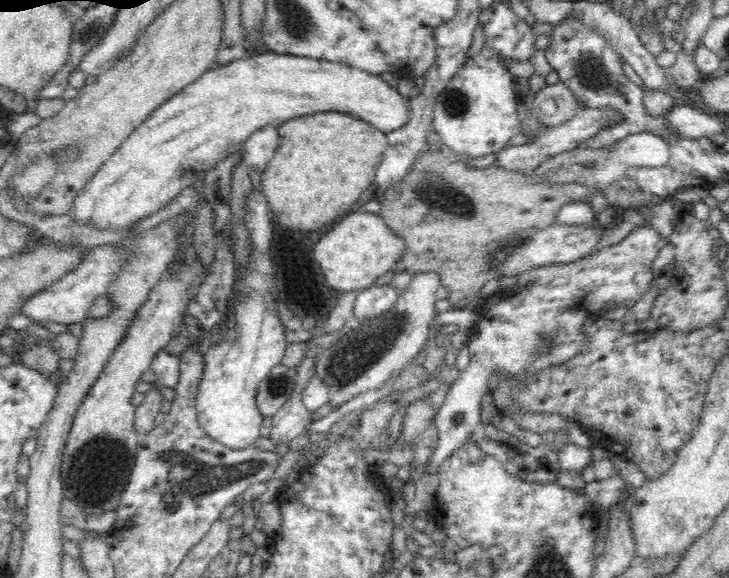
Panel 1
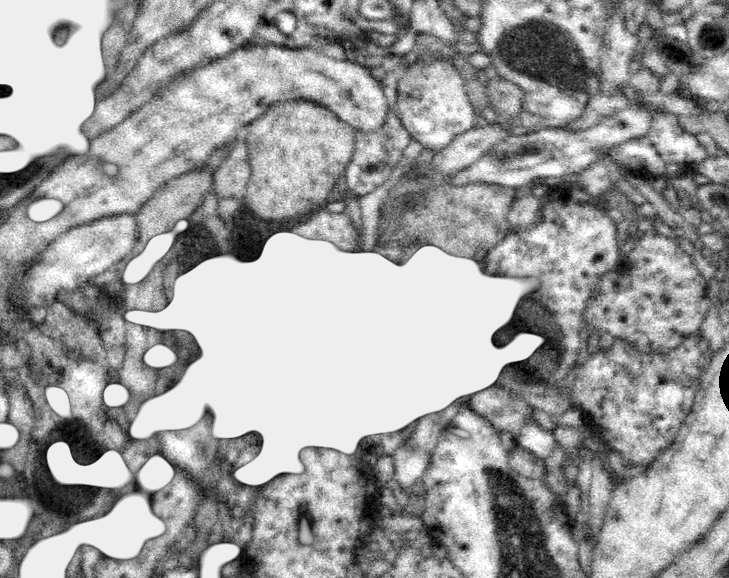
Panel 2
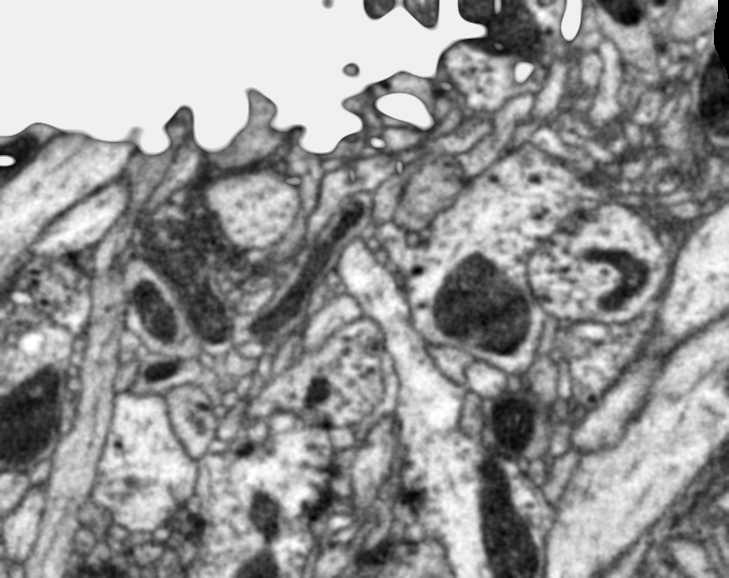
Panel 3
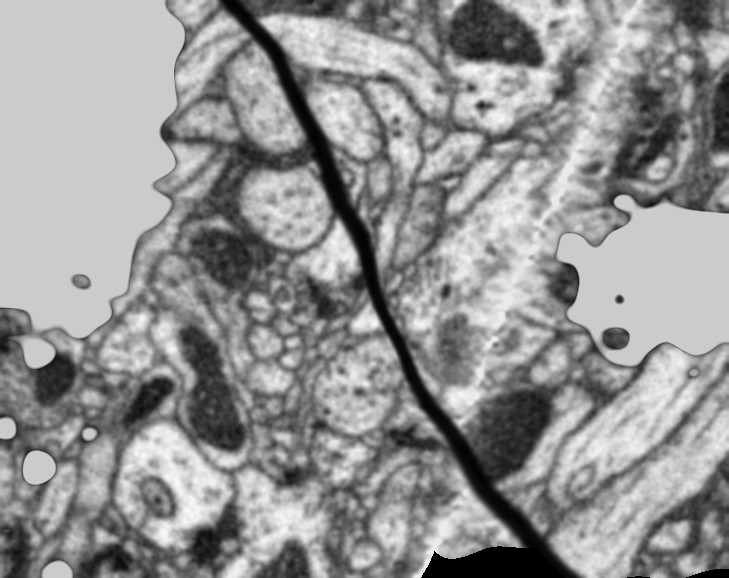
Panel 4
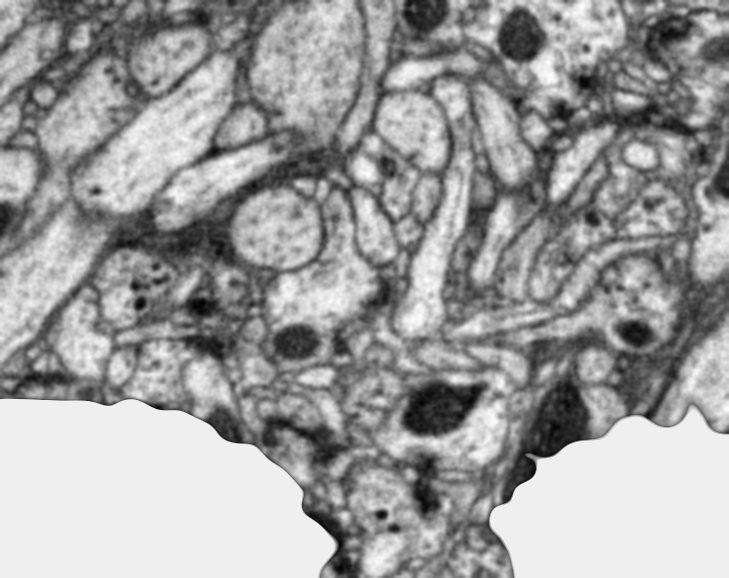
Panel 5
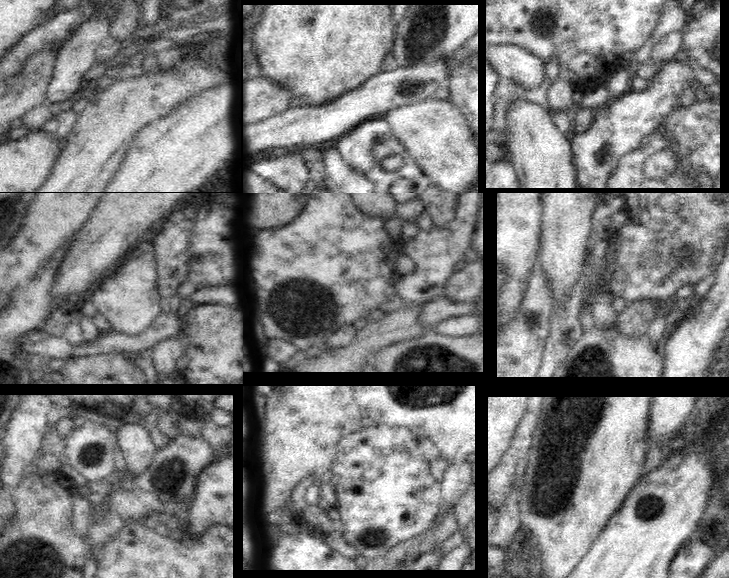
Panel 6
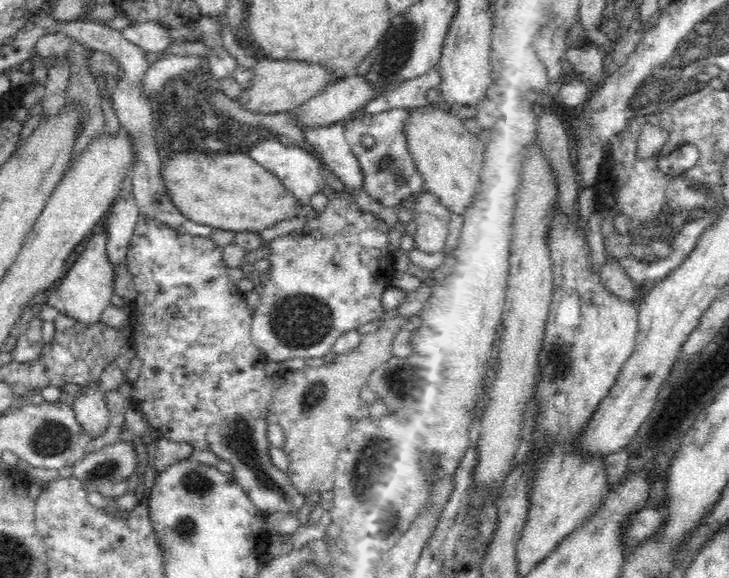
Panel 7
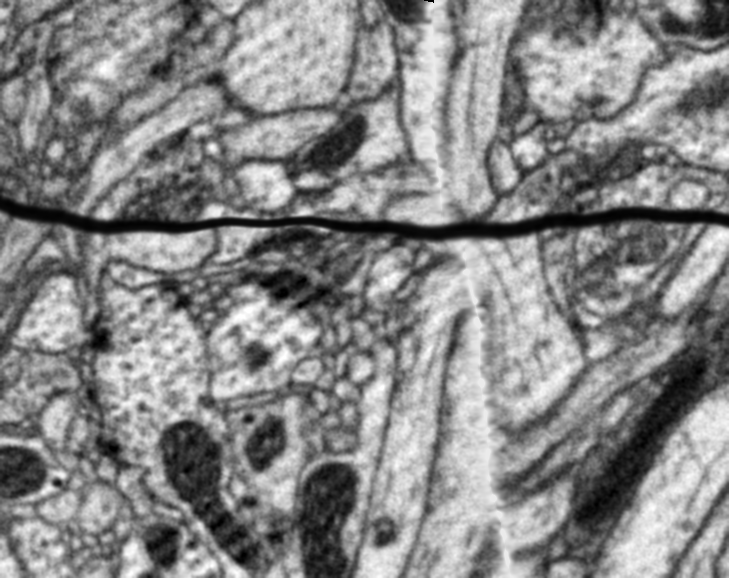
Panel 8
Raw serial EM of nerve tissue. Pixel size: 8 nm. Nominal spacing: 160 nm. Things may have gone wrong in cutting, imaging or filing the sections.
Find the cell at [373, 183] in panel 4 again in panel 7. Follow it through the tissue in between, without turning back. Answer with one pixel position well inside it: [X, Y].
[431, 218]

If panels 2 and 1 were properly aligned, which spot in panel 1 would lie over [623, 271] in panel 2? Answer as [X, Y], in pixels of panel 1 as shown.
[665, 271]

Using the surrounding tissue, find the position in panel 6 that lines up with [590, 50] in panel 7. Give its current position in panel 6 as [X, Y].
[603, 64]

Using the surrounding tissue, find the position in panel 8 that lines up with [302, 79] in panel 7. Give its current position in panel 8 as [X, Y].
[259, 141]

